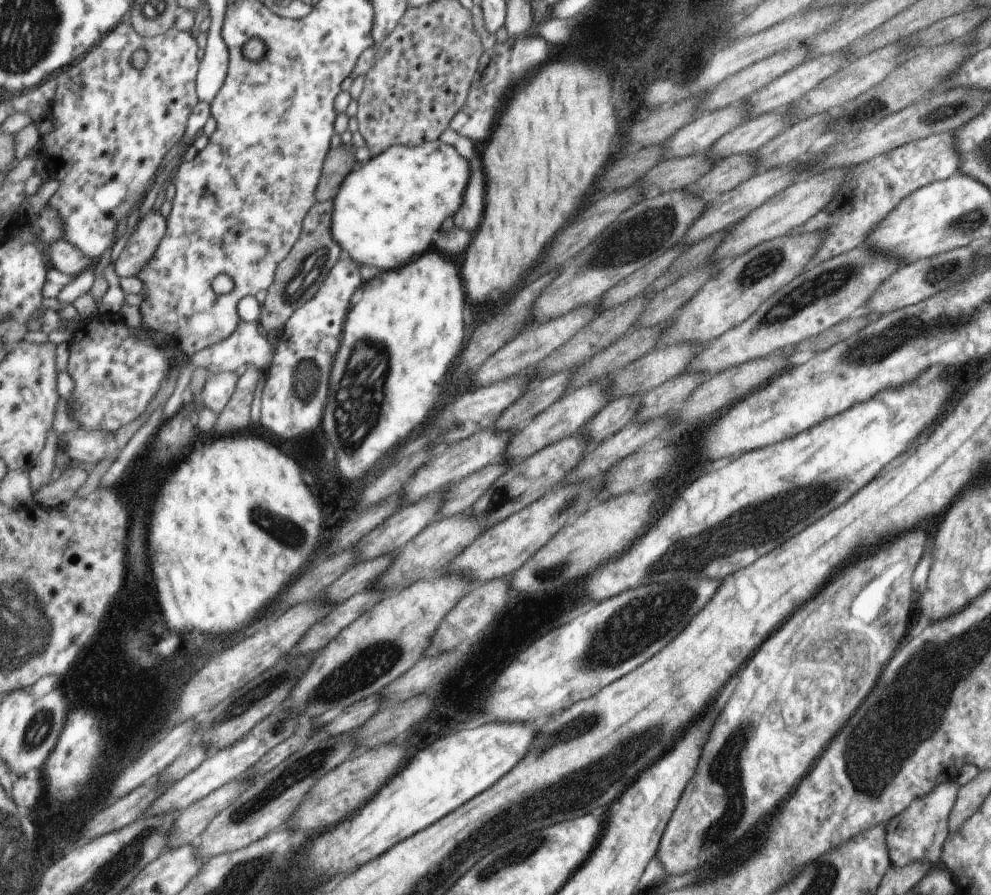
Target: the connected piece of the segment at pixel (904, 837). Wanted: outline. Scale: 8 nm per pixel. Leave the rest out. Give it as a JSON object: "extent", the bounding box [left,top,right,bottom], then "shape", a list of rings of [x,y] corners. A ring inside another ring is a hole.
{"extent":[886,778,958,866],"shape":[[[954,778],[937,783],[926,795],[917,797],[903,812],[895,816],[892,824],[886,824],[887,847],[891,864],[905,866],[911,861],[927,861],[930,866],[940,858],[940,852],[948,836],[948,814],[956,799],[958,783]]]}

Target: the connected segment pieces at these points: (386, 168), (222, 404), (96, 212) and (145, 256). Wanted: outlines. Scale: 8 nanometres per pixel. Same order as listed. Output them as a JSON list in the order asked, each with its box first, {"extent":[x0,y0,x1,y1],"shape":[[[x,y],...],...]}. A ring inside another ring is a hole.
[{"extent":[331,141,469,270],"shape":[[[434,141],[417,146],[390,146],[361,163],[353,163],[349,174],[334,199],[331,235],[347,256],[361,266],[379,270],[400,269],[409,260],[429,250],[431,234],[439,228],[445,216],[453,216],[459,206],[461,192],[467,184],[469,164],[453,146]]]},{"extent":[203,371,239,416],"shape":[[[221,371],[209,374],[203,390],[203,403],[211,410],[211,415],[217,416],[227,406],[238,385],[239,376],[233,372]]]},{"extent":[42,20,200,260],"shape":[[[127,20],[117,26],[116,29],[113,29],[103,41],[97,46],[94,46],[93,50],[89,51],[89,54],[83,56],[81,62],[73,63],[73,66],[69,66],[67,70],[62,70],[61,74],[57,75],[56,81],[58,82],[58,89],[52,100],[50,113],[47,116],[47,119],[51,119],[52,127],[50,131],[45,134],[45,154],[42,157],[47,164],[50,175],[52,175],[53,178],[57,178],[60,182],[58,191],[49,201],[49,205],[50,208],[56,210],[60,216],[64,232],[62,236],[63,240],[76,246],[85,255],[97,260],[99,256],[103,256],[103,252],[105,252],[107,248],[113,246],[115,230],[117,230],[119,218],[123,218],[125,214],[128,215],[141,200],[143,201],[143,192],[147,190],[147,186],[149,186],[151,180],[155,178],[157,168],[159,168],[159,164],[163,162],[165,154],[183,138],[185,128],[187,128],[187,122],[189,122],[189,116],[191,116],[193,108],[195,108],[200,101],[197,90],[195,90],[195,78],[198,77],[198,70],[200,69],[200,60],[199,56],[197,56],[197,52],[199,52],[199,44],[197,44],[195,36],[193,36],[190,31],[176,30],[175,27],[173,27],[163,34],[145,37],[136,31],[131,22]],[[139,50],[145,50],[148,54],[148,61],[140,70],[133,66],[133,54],[139,52]]]},{"extent":[114,211,168,280],"shape":[[[149,211],[137,224],[136,231],[128,238],[124,249],[114,262],[115,280],[137,277],[153,258],[167,232],[168,220],[160,211]]]}]

